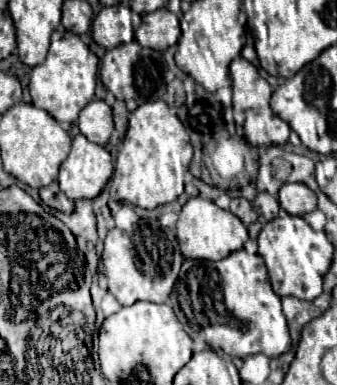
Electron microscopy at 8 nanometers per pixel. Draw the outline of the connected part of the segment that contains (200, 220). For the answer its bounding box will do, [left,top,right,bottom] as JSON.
[177,198,249,260]

